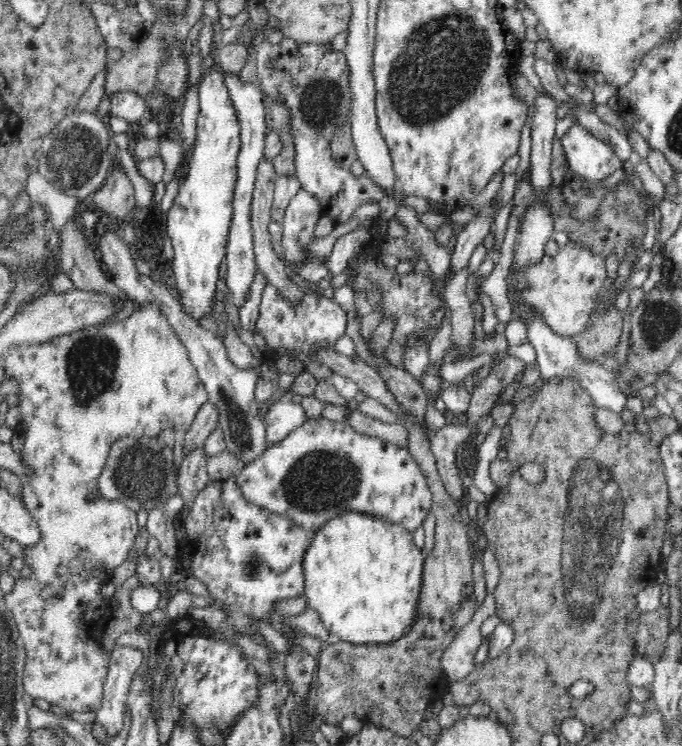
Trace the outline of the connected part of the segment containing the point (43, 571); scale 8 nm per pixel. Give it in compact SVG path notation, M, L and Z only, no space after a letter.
M152 301L140 303L140 307L123 321L86 327L69 335L57 336L56 339L50 339L46 343L10 350L9 354L6 354L4 359L2 359L2 366L4 366L6 378L15 378L18 381L18 390L20 390L16 394L16 398L20 398L19 411L22 414L22 420L18 426L23 428L24 432L24 448L22 448L21 459L23 464L27 466L27 470L29 470L29 473L21 478L21 503L26 507L30 516L33 517L41 532L41 539L33 547L23 547L23 561L26 566L32 568L30 577L26 580L16 580L13 590L5 594L7 609L9 614L14 616L20 638L26 648L23 689L30 698L46 700L51 705L61 708L65 711L65 714L71 714L71 712L97 713L101 706L103 689L108 677L107 668L111 660L111 652L100 651L101 635L96 636L96 634L102 634L107 624L106 618L112 613L110 604L107 604L106 598L100 595L100 588L110 580L114 570L123 562L126 562L130 550L134 548L134 540L136 540L139 530L138 522L136 521L137 512L134 509L118 499L102 499L102 495L98 497L98 495L94 494L96 488L98 488L98 476L102 474L102 470L106 466L106 460L108 460L114 446L116 446L116 452L118 452L118 462L128 451L128 448L133 448L136 445L135 439L142 436L146 436L148 439L151 437L151 440L156 442L158 450L161 451L161 440L158 434L164 432L164 430L170 430L170 428L176 430L178 435L183 434L192 426L198 410L209 401L209 396L204 384L199 379L197 370L191 363L185 344L178 338L176 331L168 323L166 317L162 315L162 310L160 310L158 304Z

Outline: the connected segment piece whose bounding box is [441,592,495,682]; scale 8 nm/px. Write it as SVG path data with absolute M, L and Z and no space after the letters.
M487 592L484 601L476 609L475 613L473 614L474 618L460 629L460 632L458 632L452 643L442 654L441 666L443 667L446 679L450 682L464 681L468 676L474 677L475 655L482 643L480 627L482 626L482 622L488 618L488 614L495 613L495 596L493 593Z

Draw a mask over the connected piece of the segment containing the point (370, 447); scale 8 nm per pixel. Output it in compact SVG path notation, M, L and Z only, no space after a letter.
M326 416L308 418L278 443L239 469L238 488L252 504L286 515L310 534L348 511L374 515L411 532L422 526L429 515L433 503L429 484L407 448L358 433L348 422L332 421Z

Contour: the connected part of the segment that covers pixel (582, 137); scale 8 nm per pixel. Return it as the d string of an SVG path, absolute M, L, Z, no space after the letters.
M584 126L570 127L561 143L569 169L587 183L604 181L622 168L622 162L612 148L586 131Z

